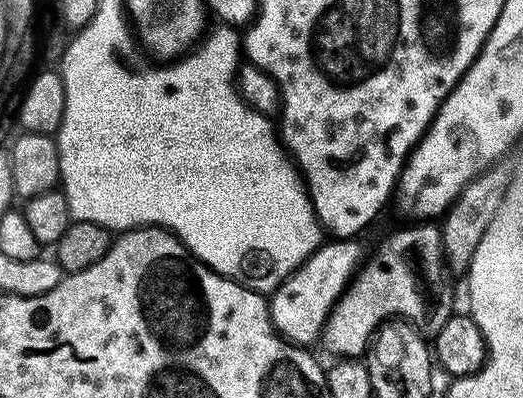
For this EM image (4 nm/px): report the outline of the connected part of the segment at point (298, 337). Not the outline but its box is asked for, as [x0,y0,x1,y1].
[269,238,359,346]

